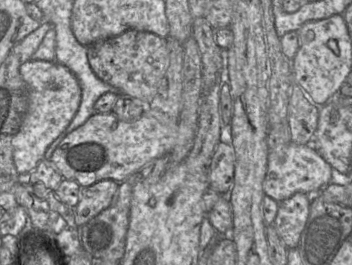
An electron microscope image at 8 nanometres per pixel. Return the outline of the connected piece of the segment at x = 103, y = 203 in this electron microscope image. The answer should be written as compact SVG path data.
M105 179L88 187L81 187L80 198L74 208L74 218L78 227L110 206L118 185L114 180Z

